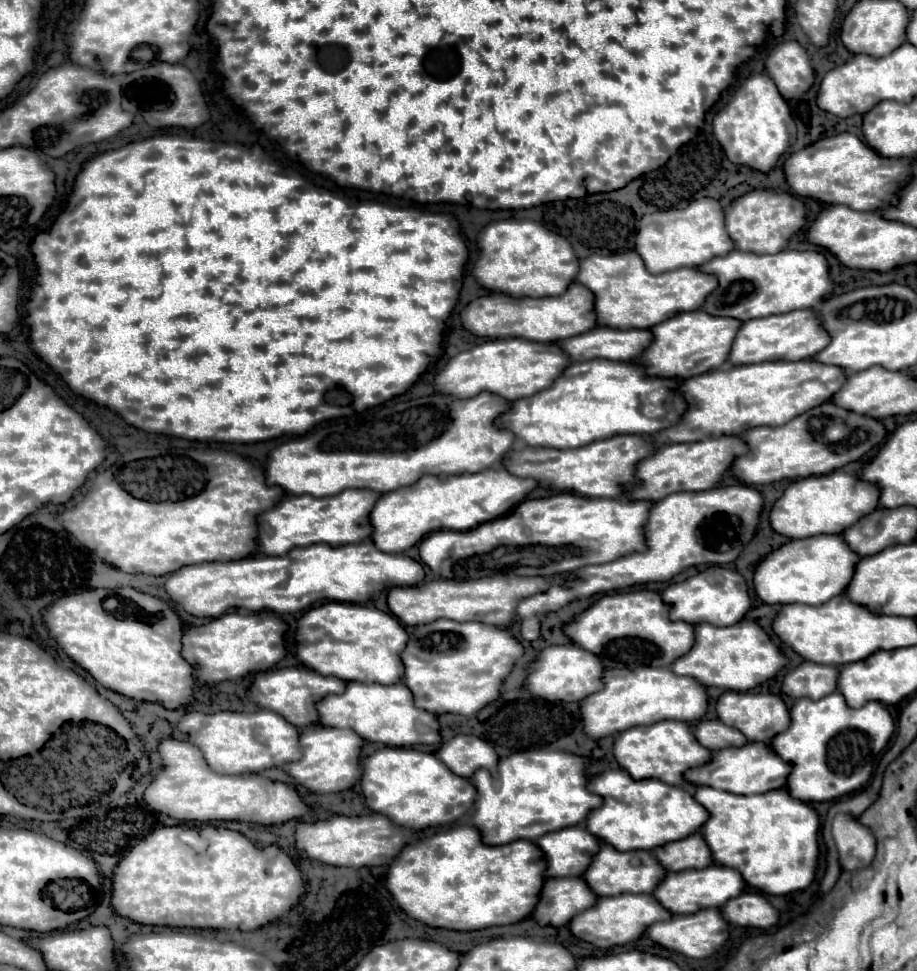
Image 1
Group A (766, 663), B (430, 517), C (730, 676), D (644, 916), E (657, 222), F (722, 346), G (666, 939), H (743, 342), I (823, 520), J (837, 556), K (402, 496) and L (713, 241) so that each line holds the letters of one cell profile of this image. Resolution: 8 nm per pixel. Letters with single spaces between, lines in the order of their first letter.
A C
B K
D
E L
F
G
H
I
J

